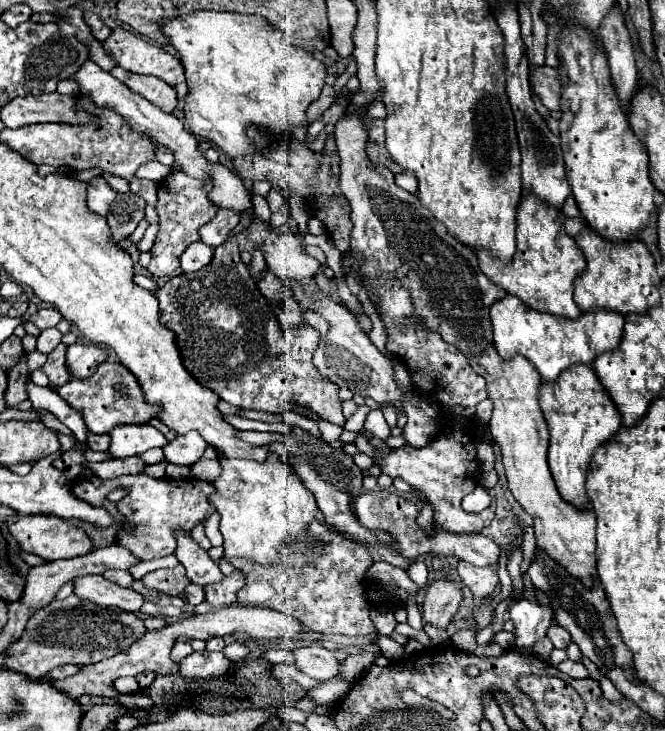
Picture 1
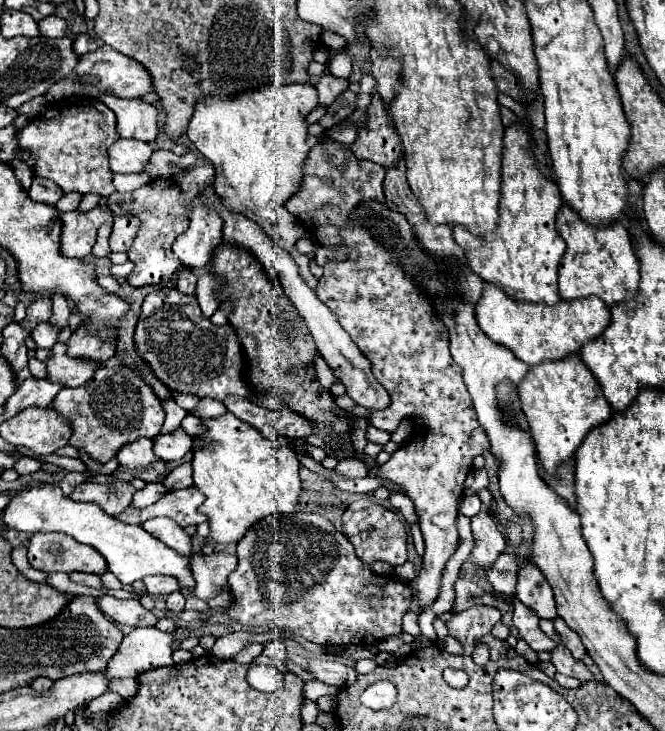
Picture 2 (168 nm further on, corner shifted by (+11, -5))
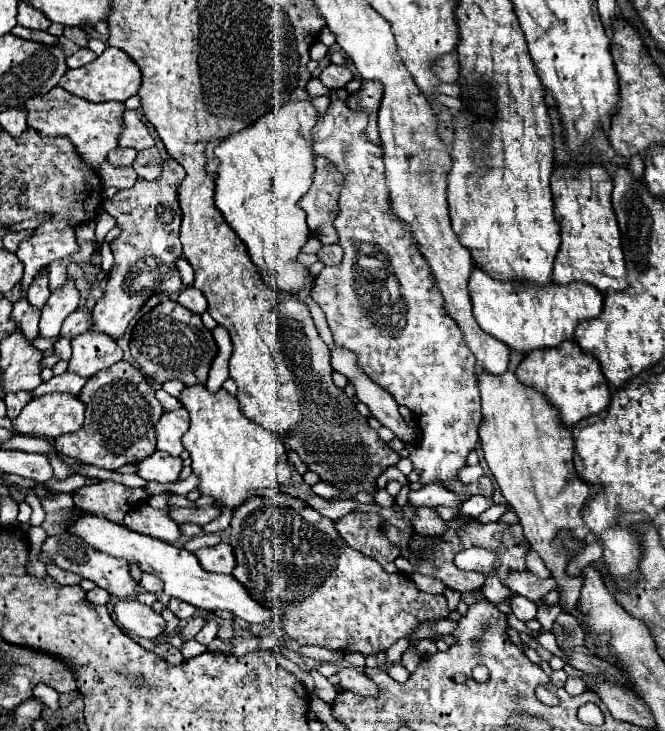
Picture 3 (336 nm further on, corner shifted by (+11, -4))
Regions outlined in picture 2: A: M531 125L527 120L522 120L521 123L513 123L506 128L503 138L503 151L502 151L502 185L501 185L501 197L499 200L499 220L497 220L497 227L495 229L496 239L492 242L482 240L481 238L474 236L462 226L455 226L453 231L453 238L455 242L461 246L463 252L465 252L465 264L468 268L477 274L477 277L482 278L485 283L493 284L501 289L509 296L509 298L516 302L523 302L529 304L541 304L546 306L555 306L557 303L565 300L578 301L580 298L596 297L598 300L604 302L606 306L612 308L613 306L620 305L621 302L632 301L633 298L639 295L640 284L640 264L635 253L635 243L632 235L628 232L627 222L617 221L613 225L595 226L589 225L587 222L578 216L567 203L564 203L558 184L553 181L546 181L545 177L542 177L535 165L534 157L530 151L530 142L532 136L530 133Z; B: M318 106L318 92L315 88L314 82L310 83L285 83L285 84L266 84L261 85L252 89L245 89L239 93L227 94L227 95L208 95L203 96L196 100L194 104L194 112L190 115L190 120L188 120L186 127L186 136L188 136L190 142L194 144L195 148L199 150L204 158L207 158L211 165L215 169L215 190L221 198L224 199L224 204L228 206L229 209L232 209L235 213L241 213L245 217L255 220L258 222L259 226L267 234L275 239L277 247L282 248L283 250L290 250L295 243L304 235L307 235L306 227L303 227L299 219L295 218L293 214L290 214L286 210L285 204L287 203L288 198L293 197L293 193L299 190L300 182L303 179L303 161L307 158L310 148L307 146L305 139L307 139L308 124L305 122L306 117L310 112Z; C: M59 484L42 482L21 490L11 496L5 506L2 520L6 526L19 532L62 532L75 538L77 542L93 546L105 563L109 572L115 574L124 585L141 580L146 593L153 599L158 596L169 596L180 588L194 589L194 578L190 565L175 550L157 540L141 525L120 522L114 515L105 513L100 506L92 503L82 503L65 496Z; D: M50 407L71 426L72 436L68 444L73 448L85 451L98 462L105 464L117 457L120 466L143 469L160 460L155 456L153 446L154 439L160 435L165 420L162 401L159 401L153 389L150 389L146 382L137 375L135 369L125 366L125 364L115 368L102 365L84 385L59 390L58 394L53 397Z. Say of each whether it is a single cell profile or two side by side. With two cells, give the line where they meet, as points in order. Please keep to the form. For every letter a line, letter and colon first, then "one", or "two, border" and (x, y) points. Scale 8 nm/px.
A: two, border (564, 203), (555, 217), (556, 231), (566, 245), (557, 270), (557, 289), (562, 298)
B: one
C: two, border (140, 579), (150, 574), (172, 575), (178, 581), (180, 587)
D: two, border (153, 439), (142, 436), (128, 441), (116, 452), (116, 456)

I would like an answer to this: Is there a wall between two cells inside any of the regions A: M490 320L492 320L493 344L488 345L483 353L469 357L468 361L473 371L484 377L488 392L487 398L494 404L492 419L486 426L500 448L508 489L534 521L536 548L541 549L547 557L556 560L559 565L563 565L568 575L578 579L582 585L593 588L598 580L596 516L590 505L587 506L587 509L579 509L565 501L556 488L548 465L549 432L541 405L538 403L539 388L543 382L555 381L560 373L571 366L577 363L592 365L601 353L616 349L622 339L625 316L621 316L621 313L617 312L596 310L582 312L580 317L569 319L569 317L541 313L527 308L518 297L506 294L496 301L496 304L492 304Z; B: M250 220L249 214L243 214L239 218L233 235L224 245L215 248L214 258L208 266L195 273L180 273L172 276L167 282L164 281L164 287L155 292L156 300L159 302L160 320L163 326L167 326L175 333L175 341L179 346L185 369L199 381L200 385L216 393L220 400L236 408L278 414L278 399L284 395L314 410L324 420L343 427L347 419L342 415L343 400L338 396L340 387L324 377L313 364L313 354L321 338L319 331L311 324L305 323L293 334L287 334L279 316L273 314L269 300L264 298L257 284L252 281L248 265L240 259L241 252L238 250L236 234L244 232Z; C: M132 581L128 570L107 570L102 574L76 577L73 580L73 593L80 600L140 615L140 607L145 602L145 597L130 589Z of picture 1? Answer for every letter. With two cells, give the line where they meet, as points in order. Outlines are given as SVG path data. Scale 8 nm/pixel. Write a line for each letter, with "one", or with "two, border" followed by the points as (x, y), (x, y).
A: two, border (493, 344), (497, 352), (505, 359), (520, 353), (535, 368), (543, 381)
B: one
C: two, border (101, 574), (105, 579), (129, 588)

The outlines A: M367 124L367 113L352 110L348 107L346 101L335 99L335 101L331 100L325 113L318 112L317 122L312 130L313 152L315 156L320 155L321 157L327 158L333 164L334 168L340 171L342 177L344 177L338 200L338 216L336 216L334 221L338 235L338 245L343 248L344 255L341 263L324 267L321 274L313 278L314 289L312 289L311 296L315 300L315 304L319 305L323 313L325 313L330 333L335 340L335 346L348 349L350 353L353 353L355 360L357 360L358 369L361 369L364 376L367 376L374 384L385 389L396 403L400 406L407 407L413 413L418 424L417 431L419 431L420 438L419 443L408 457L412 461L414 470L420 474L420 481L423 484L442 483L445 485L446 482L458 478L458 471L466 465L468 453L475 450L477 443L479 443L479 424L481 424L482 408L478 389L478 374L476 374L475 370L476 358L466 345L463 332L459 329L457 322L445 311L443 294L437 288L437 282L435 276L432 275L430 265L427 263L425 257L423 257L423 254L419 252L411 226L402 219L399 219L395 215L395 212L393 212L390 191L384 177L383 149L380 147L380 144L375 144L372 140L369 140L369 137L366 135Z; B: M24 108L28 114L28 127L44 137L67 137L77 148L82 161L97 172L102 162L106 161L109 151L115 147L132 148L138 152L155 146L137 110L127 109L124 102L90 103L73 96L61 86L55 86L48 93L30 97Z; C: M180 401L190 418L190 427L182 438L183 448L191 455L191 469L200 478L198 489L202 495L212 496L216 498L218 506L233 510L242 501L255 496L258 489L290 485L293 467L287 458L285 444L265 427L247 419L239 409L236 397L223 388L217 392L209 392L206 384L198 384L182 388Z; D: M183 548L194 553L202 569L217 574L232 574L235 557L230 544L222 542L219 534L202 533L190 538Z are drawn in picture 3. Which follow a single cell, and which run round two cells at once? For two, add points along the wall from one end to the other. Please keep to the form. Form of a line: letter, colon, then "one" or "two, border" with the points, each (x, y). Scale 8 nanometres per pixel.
A: one
B: two, border (126, 108), (123, 112), (124, 128), (117, 141), (118, 145)
C: one
D: two, border (221, 542), (200, 547), (193, 552)

